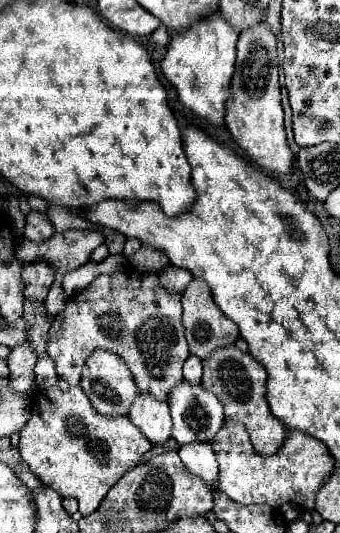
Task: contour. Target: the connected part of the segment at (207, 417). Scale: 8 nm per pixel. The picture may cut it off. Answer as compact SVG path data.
M188 380L180 382L178 388L172 388L168 394L168 404L172 412L172 438L182 446L190 442L210 442L224 422L224 406L212 392L204 392L202 384L188 384Z

